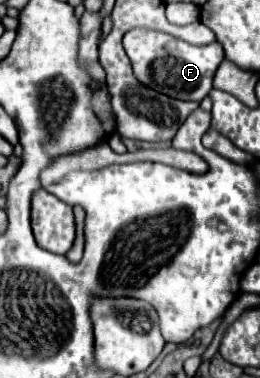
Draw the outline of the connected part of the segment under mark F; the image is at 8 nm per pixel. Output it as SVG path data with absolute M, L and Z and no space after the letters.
M134 28L124 34L124 50L132 62L134 76L140 84L154 88L170 98L178 100L196 100L200 102L212 90L212 78L220 60L224 58L224 48L220 42L206 46L192 46L184 40L178 40L166 32Z

